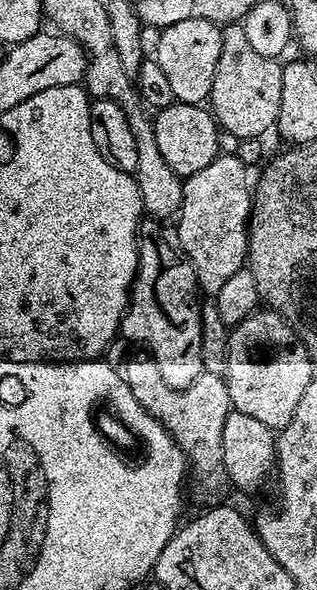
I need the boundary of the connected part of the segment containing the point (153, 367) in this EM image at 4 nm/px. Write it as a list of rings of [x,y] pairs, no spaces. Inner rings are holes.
[[[151,357],[144,359],[128,359],[122,366],[122,374],[126,385],[130,385],[132,399],[150,417],[154,417],[170,432],[172,439],[184,454],[190,475],[196,478],[196,484],[191,484],[190,495],[197,499],[200,505],[216,505],[221,502],[220,494],[224,485],[229,482],[224,471],[222,431],[225,428],[227,415],[232,412],[232,402],[228,386],[224,384],[223,375],[215,375],[209,371],[198,377],[194,385],[186,389],[174,389],[162,381],[162,373],[158,373],[158,365]]]

